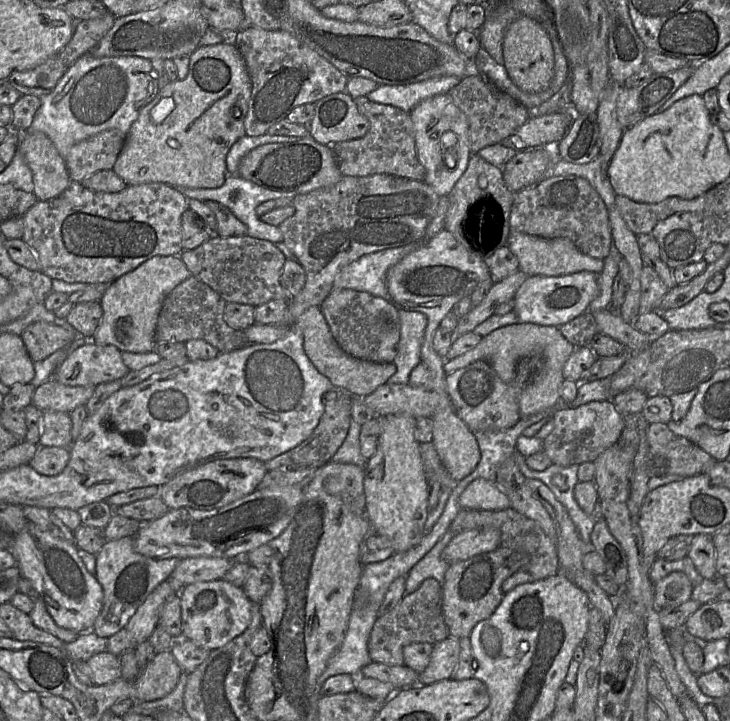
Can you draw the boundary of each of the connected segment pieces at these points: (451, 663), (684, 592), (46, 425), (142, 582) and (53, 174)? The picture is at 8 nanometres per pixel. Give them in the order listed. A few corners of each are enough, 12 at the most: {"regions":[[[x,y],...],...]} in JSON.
{"regions":[[[459,639],[433,644],[430,662],[419,673],[418,685],[452,678]],[[683,572],[654,583],[657,609],[691,600],[693,585]],[[44,411],[40,447],[70,447],[69,413]],[[135,537],[96,554],[103,607],[93,632],[109,638],[182,559],[156,560]],[[22,132],[18,151],[39,201],[71,183],[64,158],[40,132]]]}

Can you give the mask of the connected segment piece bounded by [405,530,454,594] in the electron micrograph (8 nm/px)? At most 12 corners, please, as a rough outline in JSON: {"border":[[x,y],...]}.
{"border":[[447,530],[408,572],[405,593],[426,579],[443,583],[450,564],[442,558],[454,534]]}

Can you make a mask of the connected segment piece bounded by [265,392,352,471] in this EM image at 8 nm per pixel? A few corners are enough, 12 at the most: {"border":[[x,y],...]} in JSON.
{"border":[[352,396],[325,401],[312,434],[265,463],[268,471],[319,468],[351,423]]}

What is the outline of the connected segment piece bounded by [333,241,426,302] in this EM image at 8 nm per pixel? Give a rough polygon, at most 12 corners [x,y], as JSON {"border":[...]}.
{"border":[[426,242],[361,256],[337,275],[333,289],[368,292],[393,302],[389,270]]}

